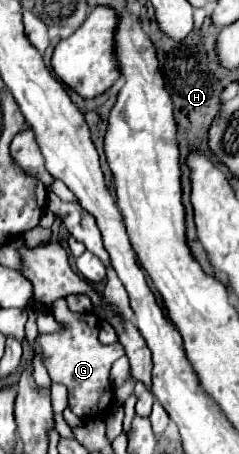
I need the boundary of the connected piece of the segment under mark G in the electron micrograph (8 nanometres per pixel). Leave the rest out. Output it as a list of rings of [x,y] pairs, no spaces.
[[[59,298],[57,302],[53,302],[53,306],[49,308],[49,312],[65,324],[65,330],[59,332],[59,334],[45,334],[45,336],[37,336],[35,344],[33,344],[33,356],[41,356],[43,358],[43,364],[51,376],[51,382],[61,382],[69,388],[69,408],[75,416],[79,418],[97,418],[101,416],[101,410],[107,410],[113,402],[113,384],[109,382],[109,370],[113,366],[113,362],[117,358],[121,358],[125,354],[121,342],[115,342],[115,344],[101,344],[97,334],[99,334],[99,318],[93,314],[93,312],[87,312],[87,314],[77,314],[77,312],[71,312],[67,308],[67,302],[63,298]]]

